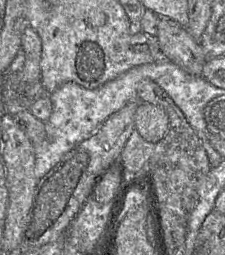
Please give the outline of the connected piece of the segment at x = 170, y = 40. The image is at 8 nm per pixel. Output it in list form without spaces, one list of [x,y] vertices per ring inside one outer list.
[[[161,17],[156,40],[164,59],[176,63],[191,75],[202,75],[208,59],[199,41],[191,36],[187,27],[168,17]]]

